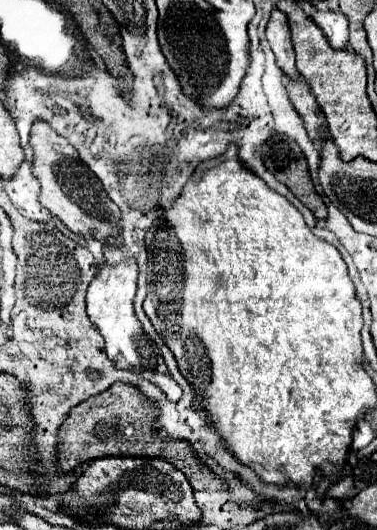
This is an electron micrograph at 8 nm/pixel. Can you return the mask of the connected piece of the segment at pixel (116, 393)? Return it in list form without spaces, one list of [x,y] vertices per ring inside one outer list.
[[[113,383],[107,391],[77,405],[65,419],[59,433],[59,467],[73,471],[77,465],[107,455],[161,457],[185,473],[189,485],[197,489],[225,489],[225,481],[213,475],[187,441],[173,441],[155,429],[159,407],[131,383]]]

